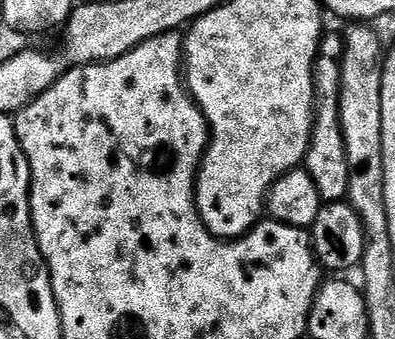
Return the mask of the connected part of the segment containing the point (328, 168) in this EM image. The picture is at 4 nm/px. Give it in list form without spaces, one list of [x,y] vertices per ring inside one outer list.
[[[329,31],[320,41],[320,53],[316,55],[314,70],[314,86],[316,87],[316,119],[312,122],[312,137],[308,147],[308,155],[304,158],[303,167],[307,168],[310,178],[318,186],[321,201],[340,202],[347,197],[350,186],[350,166],[346,162],[346,142],[342,138],[340,125],[340,59],[344,53],[344,38],[338,31]]]

